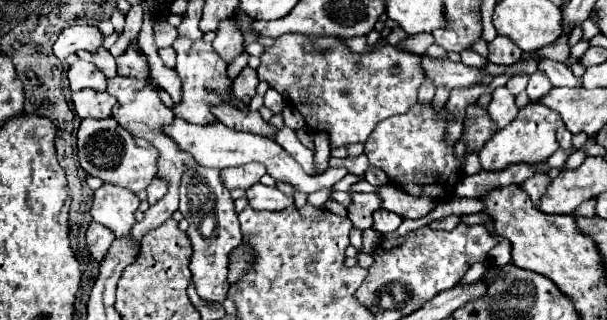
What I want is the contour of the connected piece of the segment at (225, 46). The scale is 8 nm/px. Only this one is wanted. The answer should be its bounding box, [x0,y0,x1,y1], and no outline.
[212,17,244,63]

